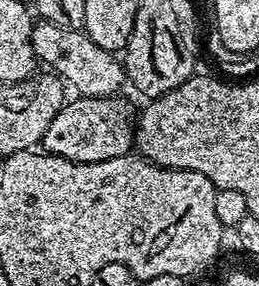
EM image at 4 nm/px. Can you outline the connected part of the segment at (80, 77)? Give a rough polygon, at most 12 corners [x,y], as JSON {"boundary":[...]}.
{"boundary":[[39,19],[36,62],[80,97],[114,97],[124,62],[86,31]]}

